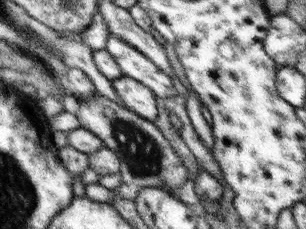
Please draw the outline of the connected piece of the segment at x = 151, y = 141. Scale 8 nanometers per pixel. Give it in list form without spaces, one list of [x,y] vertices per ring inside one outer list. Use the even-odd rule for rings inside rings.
[[[97,93],[90,97],[79,98],[78,104],[80,106],[78,106],[76,116],[81,126],[96,134],[104,141],[106,147],[118,153],[121,164],[120,186],[113,190],[98,185],[88,186],[86,197],[101,203],[108,203],[116,197],[134,201],[140,189],[156,187],[170,192],[172,188],[177,188],[188,180],[189,173],[182,164],[181,158],[153,121],[146,120],[126,106],[120,106],[116,101],[111,101]]]

